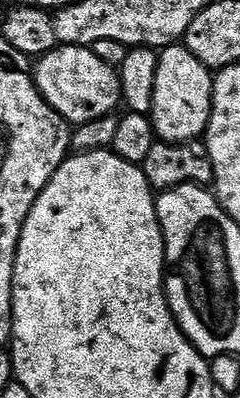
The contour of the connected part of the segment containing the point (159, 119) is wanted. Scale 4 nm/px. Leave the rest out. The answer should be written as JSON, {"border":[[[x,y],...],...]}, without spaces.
{"border":[[[184,43],[170,44],[160,49],[155,74],[155,94],[151,119],[153,131],[162,140],[182,144],[184,140],[204,137],[213,109],[214,73]]]}

